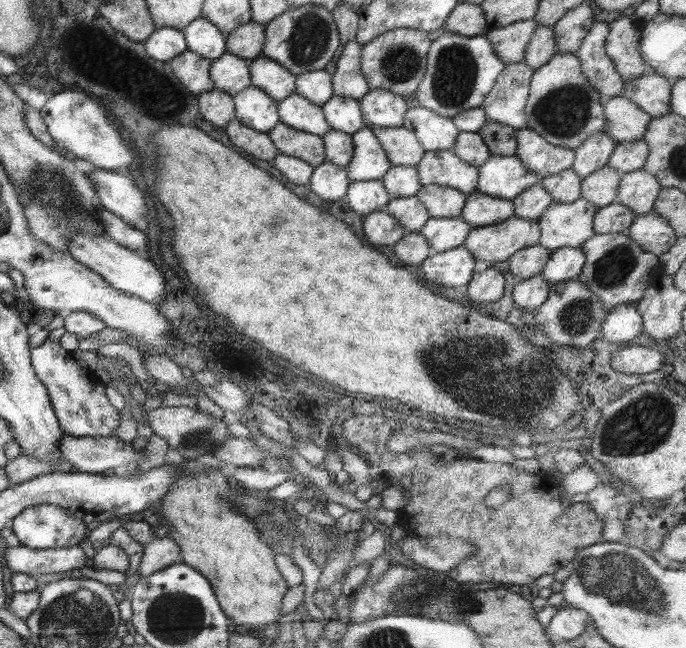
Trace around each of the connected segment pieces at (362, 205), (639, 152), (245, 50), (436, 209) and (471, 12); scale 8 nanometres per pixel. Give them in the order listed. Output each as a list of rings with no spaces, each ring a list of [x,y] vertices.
[[[381,179],[350,182],[345,197],[350,211],[360,215],[361,218],[365,218],[370,213],[384,210],[390,198],[383,188]]]
[[[643,139],[633,142],[617,143],[609,155],[607,166],[620,174],[642,170],[648,155],[648,148]]]
[[[249,21],[225,35],[226,52],[248,62],[262,54],[264,25]]]
[[[421,185],[416,198],[430,218],[456,218],[461,215],[466,196],[445,186]]]
[[[458,2],[449,16],[445,18],[439,31],[452,32],[459,36],[474,37],[485,34],[486,22],[480,9],[480,5]]]

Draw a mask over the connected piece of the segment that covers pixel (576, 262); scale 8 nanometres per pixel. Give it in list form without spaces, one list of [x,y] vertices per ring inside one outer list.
[[[564,247],[551,252],[549,261],[543,265],[540,276],[548,284],[578,280],[584,265],[581,248]]]

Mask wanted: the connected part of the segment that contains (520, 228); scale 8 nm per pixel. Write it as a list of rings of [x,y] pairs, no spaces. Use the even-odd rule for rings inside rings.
[[[514,215],[497,225],[473,227],[467,233],[464,247],[474,261],[493,264],[506,262],[517,251],[538,244],[538,222]]]

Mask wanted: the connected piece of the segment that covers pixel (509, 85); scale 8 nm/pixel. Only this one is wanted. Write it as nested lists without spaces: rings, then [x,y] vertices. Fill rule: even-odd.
[[[523,62],[504,65],[480,106],[487,120],[514,130],[526,127],[524,108],[533,71]]]

